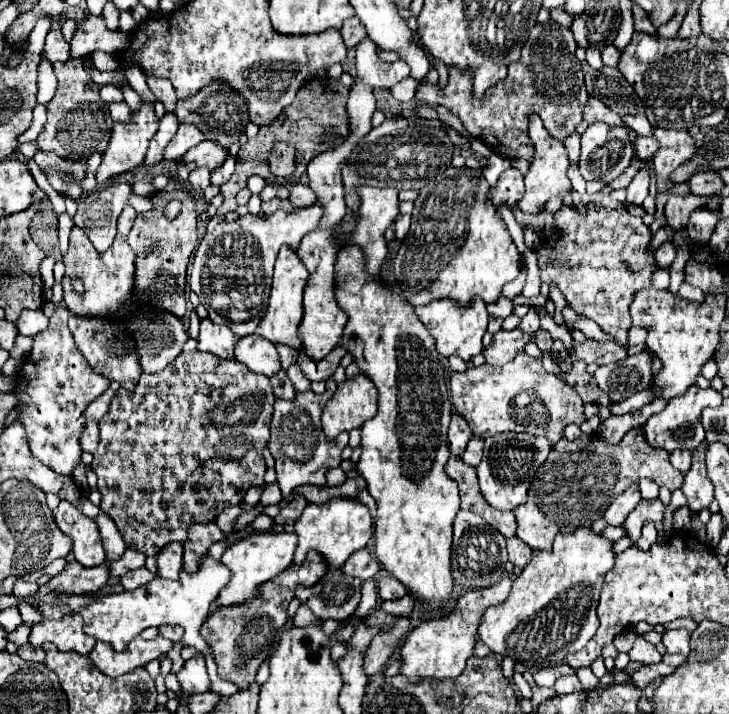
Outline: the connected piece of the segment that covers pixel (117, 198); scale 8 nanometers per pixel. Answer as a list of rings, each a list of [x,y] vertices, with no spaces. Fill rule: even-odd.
[[[109,184],[105,190],[87,194],[77,202],[79,210],[75,216],[75,226],[85,230],[99,252],[105,252],[113,244],[117,216],[127,202],[131,202],[133,208],[143,208],[141,212],[149,212],[153,208],[149,198],[135,196],[127,184]]]

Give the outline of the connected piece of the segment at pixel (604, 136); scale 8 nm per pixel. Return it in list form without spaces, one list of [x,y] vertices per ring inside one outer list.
[[[591,124],[581,136],[579,170],[587,180],[615,180],[635,156],[633,144],[625,128],[609,128],[607,124]]]

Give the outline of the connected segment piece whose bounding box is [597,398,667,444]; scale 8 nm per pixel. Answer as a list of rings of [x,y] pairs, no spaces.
[[[653,400],[651,404],[645,404],[643,408],[623,414],[623,416],[609,416],[605,422],[601,422],[601,426],[597,428],[597,436],[601,436],[607,444],[619,444],[623,440],[623,436],[637,428],[643,426],[653,414],[661,412],[665,408],[667,400]]]

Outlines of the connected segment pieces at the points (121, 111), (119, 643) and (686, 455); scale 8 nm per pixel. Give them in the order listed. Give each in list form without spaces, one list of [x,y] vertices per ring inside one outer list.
[[[121,102],[121,104],[111,104],[111,118],[113,118],[113,122],[127,122],[127,120],[131,120],[131,108],[125,104],[125,102]]]
[[[211,556],[203,558],[199,564],[199,572],[195,574],[179,574],[177,580],[167,578],[153,578],[149,584],[145,584],[139,590],[133,592],[119,592],[119,594],[105,594],[99,598],[87,596],[87,594],[57,594],[51,592],[51,618],[61,620],[69,614],[79,614],[83,618],[83,630],[85,634],[93,636],[95,640],[101,640],[109,644],[113,650],[123,652],[127,644],[145,628],[149,626],[161,626],[161,624],[181,624],[185,628],[183,634],[183,646],[197,648],[199,652],[207,652],[207,642],[199,638],[199,626],[205,622],[211,602],[215,602],[221,588],[229,582],[229,570],[215,562]]]
[[[677,450],[671,454],[671,464],[679,470],[679,472],[687,472],[691,468],[691,452],[687,450]]]

